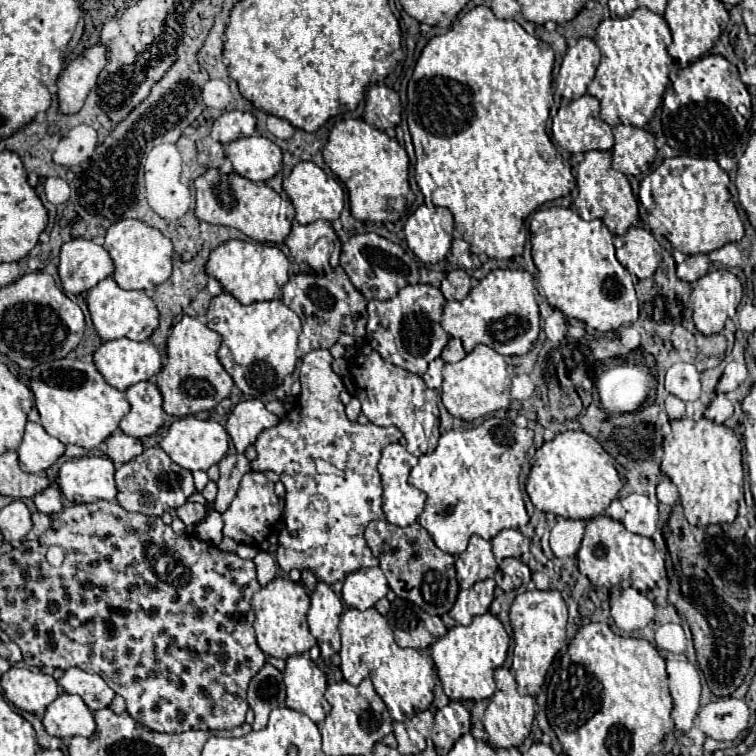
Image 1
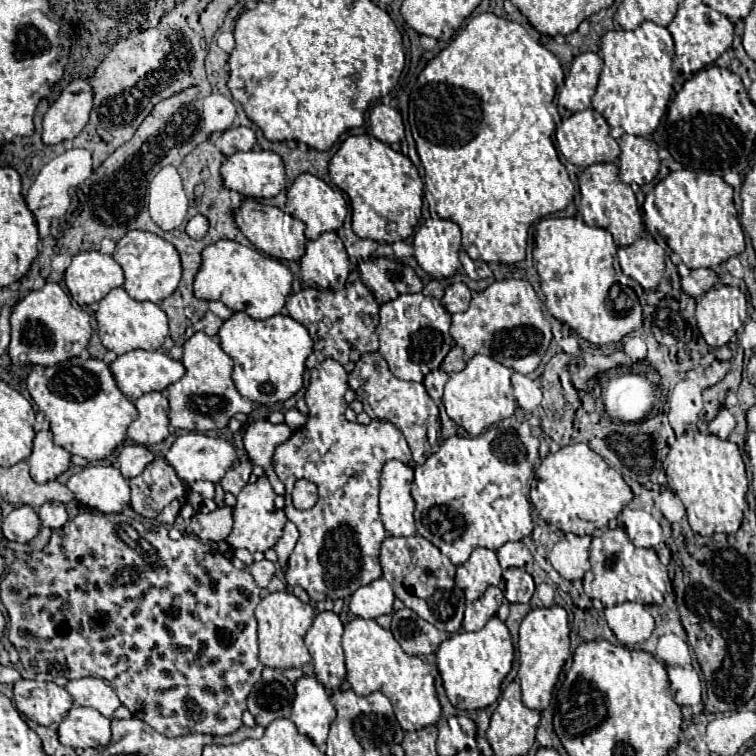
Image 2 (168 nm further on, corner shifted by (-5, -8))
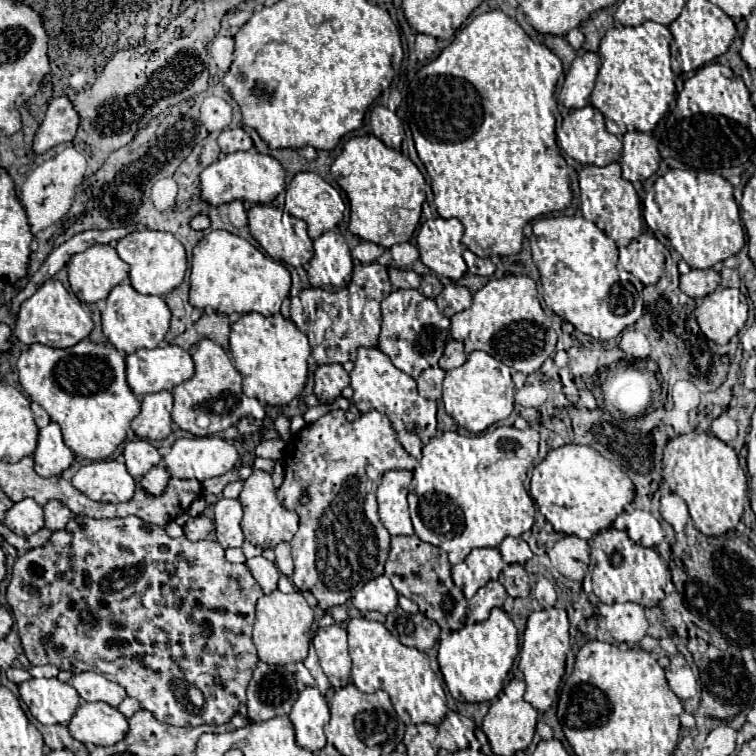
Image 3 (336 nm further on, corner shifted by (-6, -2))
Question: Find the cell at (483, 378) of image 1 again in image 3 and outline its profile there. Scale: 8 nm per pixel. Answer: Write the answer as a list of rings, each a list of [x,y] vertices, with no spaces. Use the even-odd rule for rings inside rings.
[[[474,351],[468,355],[468,361],[462,367],[446,373],[442,401],[446,405],[446,413],[460,427],[468,429],[470,433],[482,433],[490,425],[504,421],[514,409],[514,383],[510,377],[510,367],[484,351]]]

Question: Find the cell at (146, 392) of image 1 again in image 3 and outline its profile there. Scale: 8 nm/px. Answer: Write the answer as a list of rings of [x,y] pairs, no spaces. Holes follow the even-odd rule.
[[[170,391],[150,393],[142,399],[142,411],[132,421],[132,431],[140,439],[162,441],[172,433],[172,413],[174,397]]]

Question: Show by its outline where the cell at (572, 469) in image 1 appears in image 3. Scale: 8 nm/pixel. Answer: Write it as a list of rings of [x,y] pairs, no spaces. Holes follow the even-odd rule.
[[[564,445],[552,449],[532,473],[530,497],[538,511],[552,523],[554,531],[592,539],[598,531],[608,529],[614,519],[634,499],[634,483],[614,463],[586,445]]]

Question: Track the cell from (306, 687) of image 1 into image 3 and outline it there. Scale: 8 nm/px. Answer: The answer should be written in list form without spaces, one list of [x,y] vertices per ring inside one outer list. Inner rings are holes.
[[[304,687],[300,691],[288,717],[296,731],[296,743],[302,749],[318,753],[326,745],[324,725],[330,721],[330,709],[316,687]]]

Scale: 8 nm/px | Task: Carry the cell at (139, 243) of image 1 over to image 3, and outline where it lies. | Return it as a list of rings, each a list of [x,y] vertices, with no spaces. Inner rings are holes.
[[[138,229],[124,239],[118,241],[116,251],[122,261],[130,265],[130,283],[132,287],[142,295],[166,295],[172,289],[176,289],[188,269],[184,245],[166,231],[150,231],[150,229]]]

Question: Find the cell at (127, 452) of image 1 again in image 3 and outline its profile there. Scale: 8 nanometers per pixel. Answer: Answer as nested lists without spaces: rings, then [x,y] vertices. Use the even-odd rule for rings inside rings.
[[[138,439],[138,441],[126,443],[124,459],[126,459],[128,473],[134,479],[138,479],[138,477],[144,477],[152,467],[156,467],[160,463],[162,455],[158,453],[158,449],[152,443]]]

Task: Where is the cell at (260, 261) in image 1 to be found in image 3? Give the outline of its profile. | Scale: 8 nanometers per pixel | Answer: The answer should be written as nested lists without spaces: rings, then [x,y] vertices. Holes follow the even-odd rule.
[[[210,231],[194,247],[190,275],[190,305],[214,309],[216,313],[260,313],[278,315],[282,301],[290,293],[290,273],[284,263],[264,255],[244,237],[228,231]]]

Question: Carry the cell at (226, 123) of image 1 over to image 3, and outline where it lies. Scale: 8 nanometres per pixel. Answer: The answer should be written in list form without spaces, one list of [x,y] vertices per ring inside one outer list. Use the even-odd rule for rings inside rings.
[[[238,127],[238,129],[226,129],[218,137],[218,145],[222,153],[236,153],[236,151],[250,151],[252,149],[252,139],[250,135]]]

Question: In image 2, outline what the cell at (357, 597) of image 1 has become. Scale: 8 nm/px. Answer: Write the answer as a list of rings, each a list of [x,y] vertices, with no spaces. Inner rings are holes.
[[[383,577],[375,579],[369,585],[359,587],[349,601],[349,609],[353,615],[363,619],[375,619],[385,613],[393,613],[393,589],[389,581]]]

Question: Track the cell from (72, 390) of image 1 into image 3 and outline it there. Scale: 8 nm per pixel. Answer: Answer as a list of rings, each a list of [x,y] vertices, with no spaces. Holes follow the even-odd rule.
[[[82,339],[68,349],[54,349],[42,343],[34,343],[18,359],[18,379],[24,393],[36,401],[54,423],[62,427],[64,443],[76,455],[90,461],[102,461],[110,457],[116,447],[124,443],[130,421],[140,413],[140,403],[126,383],[126,355],[122,355],[110,343],[92,343],[88,339]]]

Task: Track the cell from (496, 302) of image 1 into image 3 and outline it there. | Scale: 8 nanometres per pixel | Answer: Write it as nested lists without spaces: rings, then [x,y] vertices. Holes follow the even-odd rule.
[[[522,275],[490,279],[478,293],[474,293],[472,307],[456,313],[450,321],[450,333],[456,341],[464,343],[466,353],[476,349],[486,351],[522,375],[536,373],[556,347],[556,331],[552,319],[542,311],[536,283]]]

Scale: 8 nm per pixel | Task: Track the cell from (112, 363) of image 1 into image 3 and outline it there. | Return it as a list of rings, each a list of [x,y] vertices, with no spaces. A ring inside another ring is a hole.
[[[166,345],[166,347],[156,347],[156,349],[140,349],[140,351],[126,357],[126,375],[128,375],[130,389],[138,397],[144,397],[148,393],[172,391],[176,385],[188,381],[194,375],[194,361],[192,361],[190,353],[178,345]]]

